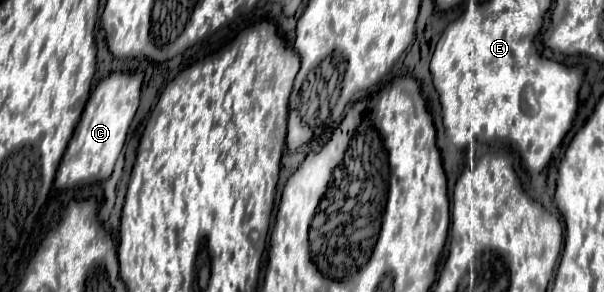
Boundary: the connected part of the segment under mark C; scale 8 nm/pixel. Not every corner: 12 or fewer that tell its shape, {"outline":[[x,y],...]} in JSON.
{"outline":[[141,71],[97,83],[55,175],[105,181],[139,107]]}

